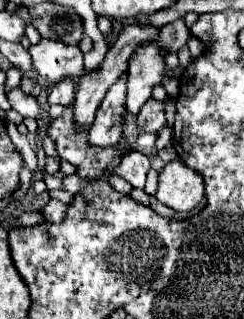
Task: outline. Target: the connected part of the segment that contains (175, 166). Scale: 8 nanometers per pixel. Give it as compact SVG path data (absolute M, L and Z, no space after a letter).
M175 159L159 171L157 199L167 207L179 213L187 213L195 209L203 197L203 177L191 167L187 167L183 161Z

